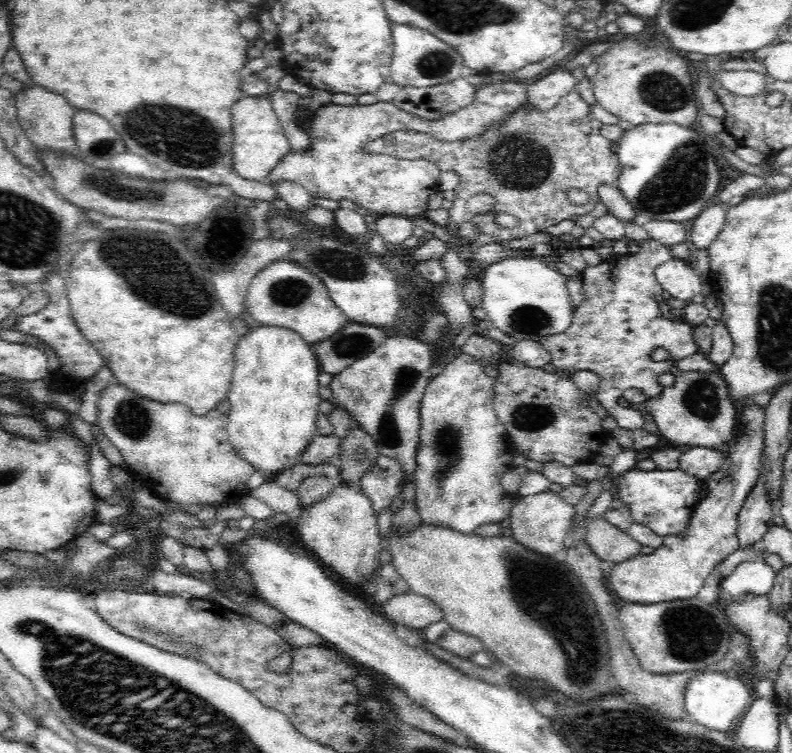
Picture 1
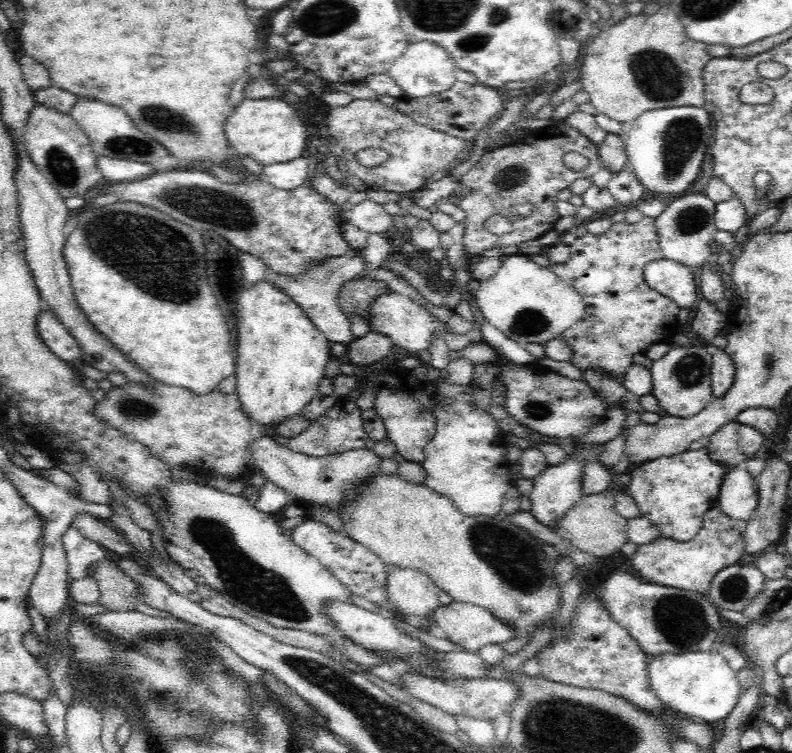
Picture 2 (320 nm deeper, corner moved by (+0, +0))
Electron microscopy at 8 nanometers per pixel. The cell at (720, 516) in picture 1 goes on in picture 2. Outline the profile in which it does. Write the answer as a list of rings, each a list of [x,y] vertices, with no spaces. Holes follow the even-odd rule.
[[[715,506],[704,514],[703,526],[695,538],[679,542],[660,537],[650,544],[644,544],[630,557],[631,569],[646,582],[707,594],[717,572],[743,560],[745,541],[742,529],[741,522],[726,516],[722,509]]]

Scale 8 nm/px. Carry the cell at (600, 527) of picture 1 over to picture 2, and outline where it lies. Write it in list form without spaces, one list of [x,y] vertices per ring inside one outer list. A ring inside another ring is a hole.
[[[616,489],[604,490],[598,494],[585,495],[560,520],[554,530],[564,539],[572,541],[577,551],[592,554],[597,558],[609,558],[614,555],[628,539],[628,519],[620,516],[615,507]]]

